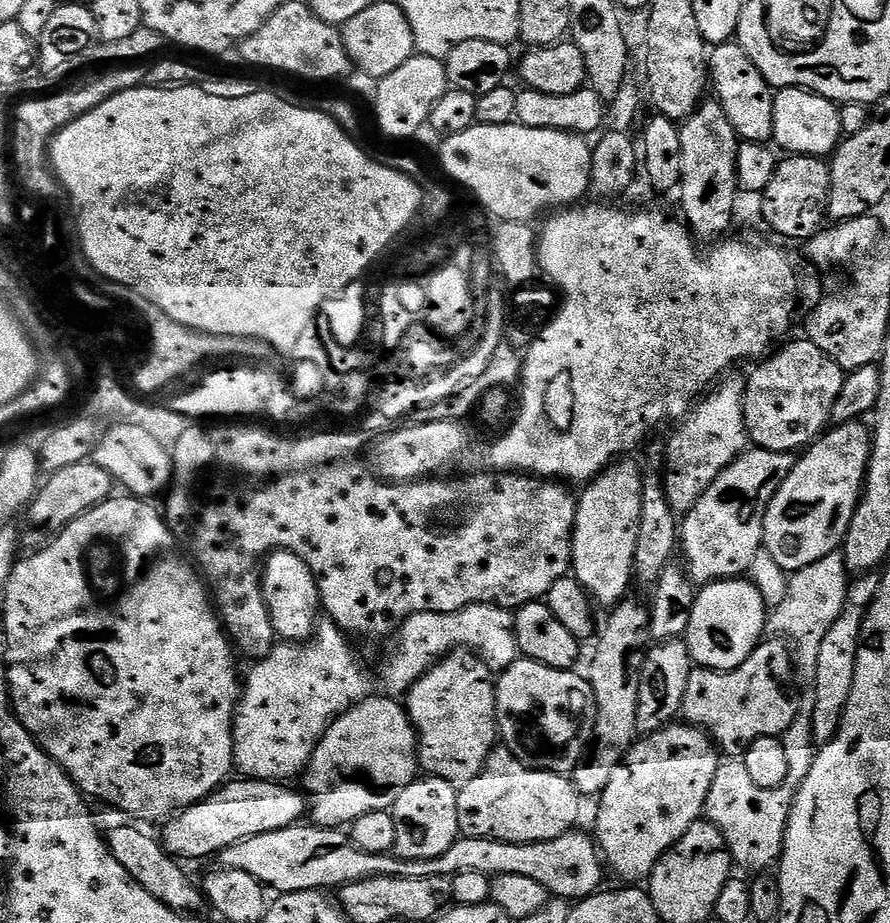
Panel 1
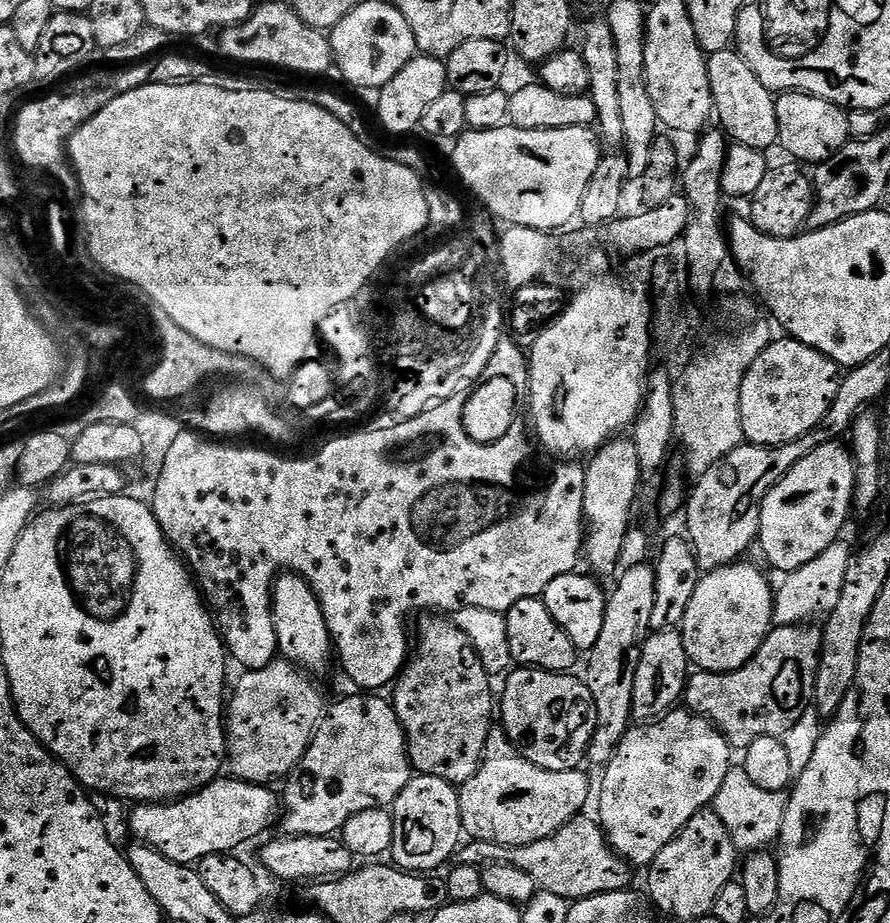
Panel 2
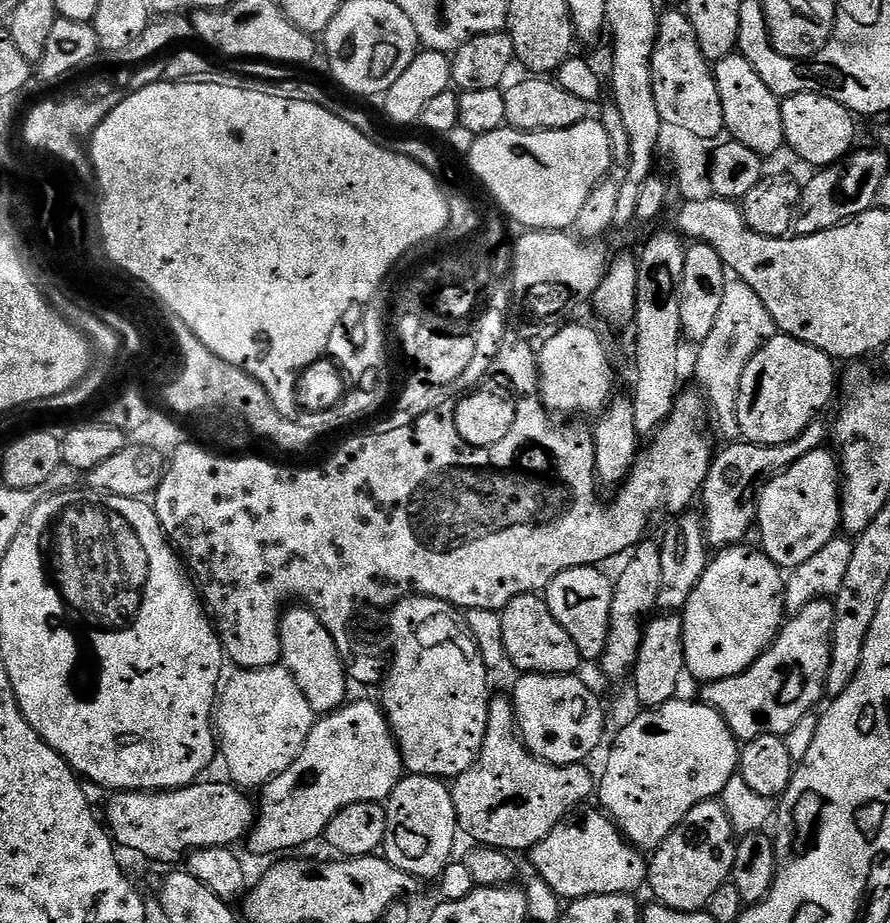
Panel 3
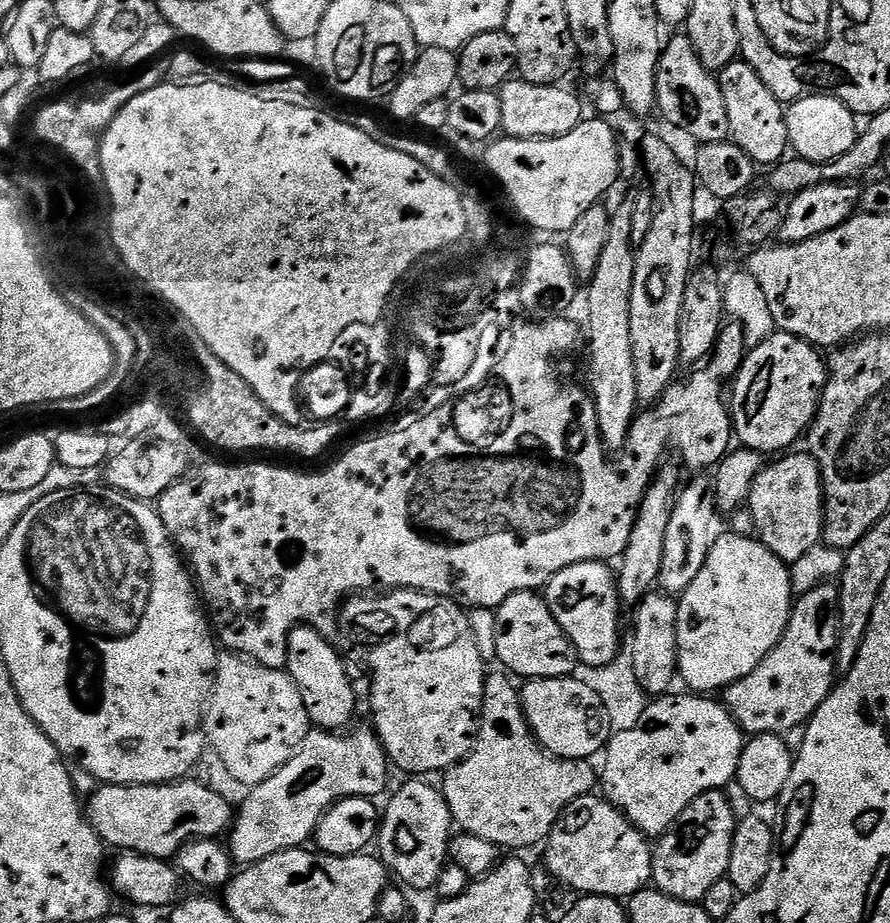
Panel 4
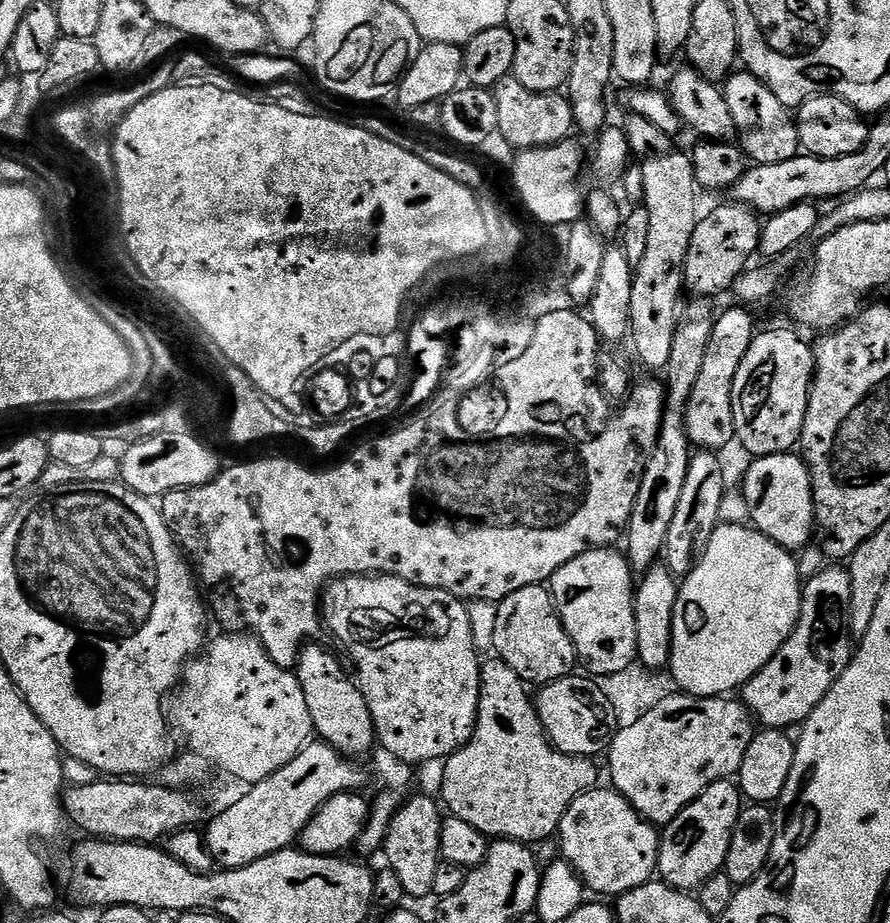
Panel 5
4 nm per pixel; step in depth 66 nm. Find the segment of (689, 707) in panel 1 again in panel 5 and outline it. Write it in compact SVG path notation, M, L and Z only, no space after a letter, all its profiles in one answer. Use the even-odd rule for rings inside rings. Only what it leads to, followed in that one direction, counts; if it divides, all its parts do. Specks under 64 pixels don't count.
M825 566L818 574L807 577L802 588L800 617L796 628L782 646L782 650L778 650L778 654L774 654L774 658L770 658L770 662L766 662L766 666L762 666L758 674L754 674L754 678L746 681L742 689L742 703L759 723L761 720L764 728L795 729L803 725L818 706L818 702L826 698L830 686L838 682L842 670L846 670L846 666L852 661L853 651L854 637L850 630L850 574L844 566Z

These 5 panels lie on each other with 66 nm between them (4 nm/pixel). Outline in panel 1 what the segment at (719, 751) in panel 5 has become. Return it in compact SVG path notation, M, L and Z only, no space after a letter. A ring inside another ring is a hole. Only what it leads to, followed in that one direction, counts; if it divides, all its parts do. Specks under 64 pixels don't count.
M673 722L667 728L660 728L658 731L645 735L643 738L637 739L636 743L624 756L623 762L616 767L614 774L610 774L610 782L606 782L606 790L600 793L598 803L600 809L596 812L596 832L594 831L594 839L602 853L603 859L606 861L607 867L612 868L621 876L624 882L644 882L652 875L654 866L663 858L667 852L672 851L676 847L677 842L682 838L682 834L686 834L686 830L690 830L690 826L694 826L697 820L704 816L704 807L706 806L706 798L710 794L710 786L714 786L714 774L718 774L722 763L721 753L718 751L712 739L710 739L701 728L693 728L687 722Z

